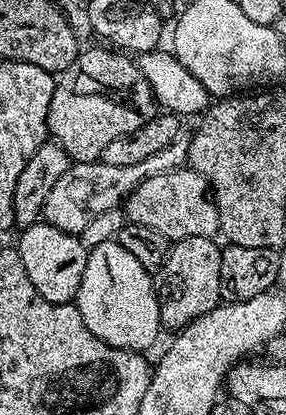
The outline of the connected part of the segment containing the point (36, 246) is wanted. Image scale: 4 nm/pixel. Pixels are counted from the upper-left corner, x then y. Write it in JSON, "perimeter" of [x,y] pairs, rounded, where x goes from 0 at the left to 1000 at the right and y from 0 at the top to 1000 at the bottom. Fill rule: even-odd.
{"perimeter":[[[126,537],[63,564],[59,598],[73,614],[73,634],[87,634],[87,653],[115,692],[171,730],[231,735],[259,728],[283,692],[283,663],[297,663],[297,634],[311,607],[301,590],[259,561],[231,561],[161,537]]]}

